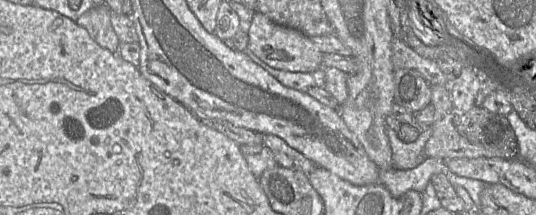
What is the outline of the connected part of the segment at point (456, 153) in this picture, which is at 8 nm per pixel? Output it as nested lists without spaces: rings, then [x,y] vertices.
[[[431,85],[431,104],[434,106],[432,135],[424,146],[425,157],[442,158],[478,158],[500,157],[501,151],[486,149],[482,145],[471,143],[457,131],[454,125],[455,109],[449,89],[442,85]]]

